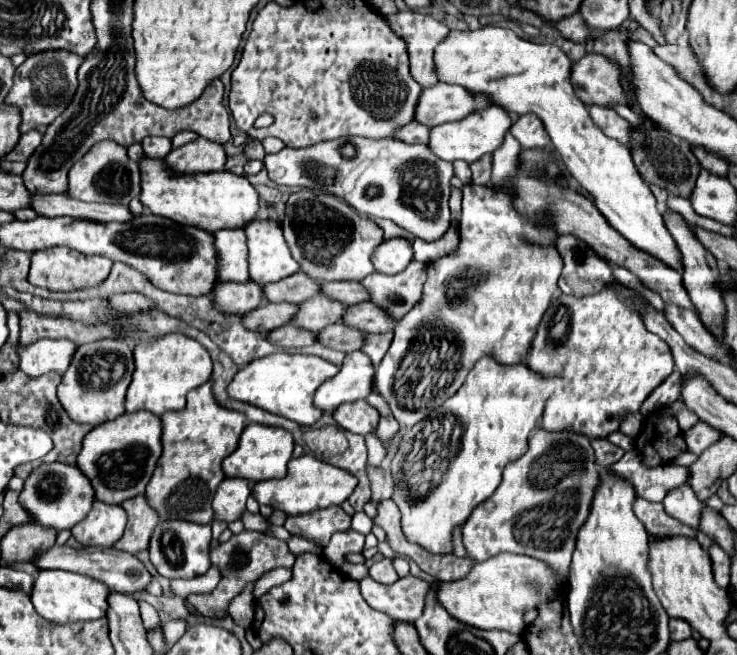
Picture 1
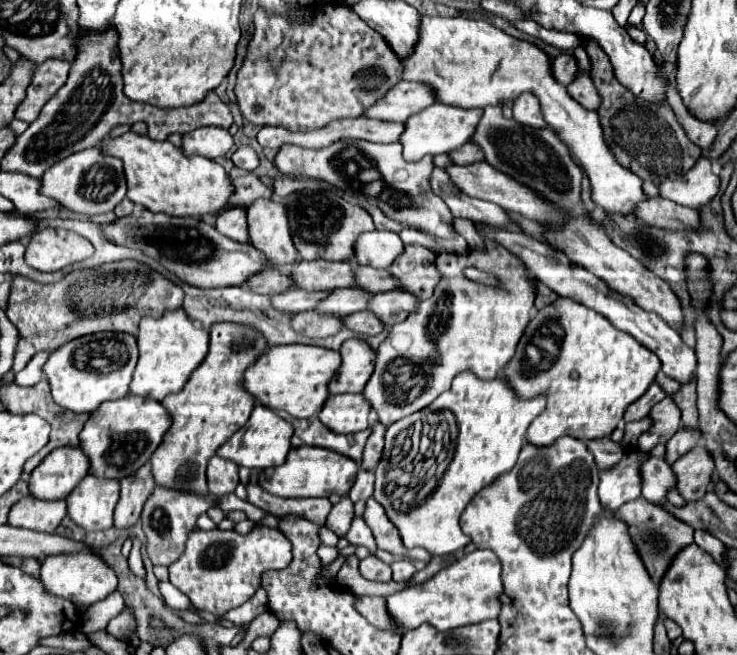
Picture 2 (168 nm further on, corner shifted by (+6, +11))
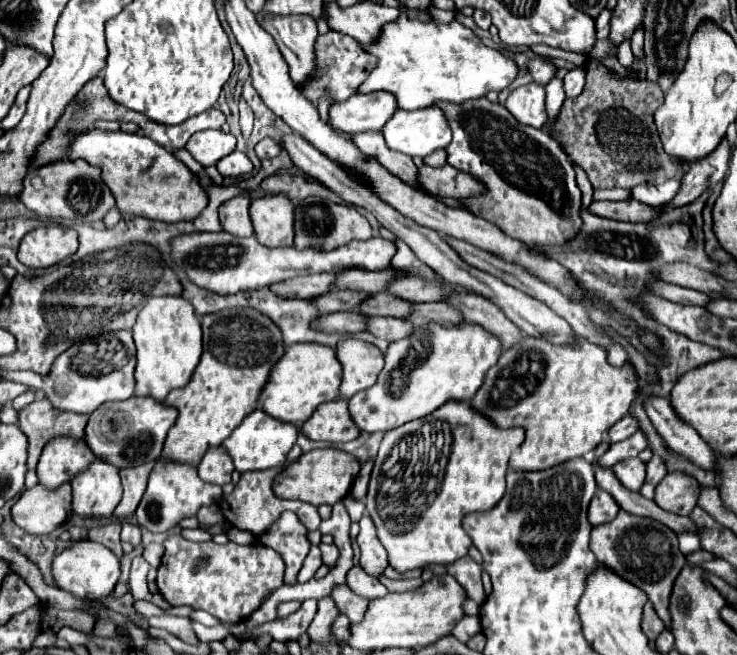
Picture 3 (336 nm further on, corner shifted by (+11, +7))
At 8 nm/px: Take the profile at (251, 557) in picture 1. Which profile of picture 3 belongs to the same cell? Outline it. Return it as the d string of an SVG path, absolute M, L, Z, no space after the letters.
M170 535L164 541L166 553L158 567L156 585L170 605L190 605L220 619L222 623L246 621L268 595L284 581L282 557L266 545L216 545L214 541L194 543L182 535Z

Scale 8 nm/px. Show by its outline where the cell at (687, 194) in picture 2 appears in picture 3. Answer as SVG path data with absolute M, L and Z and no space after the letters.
M666 179L662 185L636 185L630 189L630 197L650 207L660 207L664 201L670 201L676 195L678 187L678 179Z

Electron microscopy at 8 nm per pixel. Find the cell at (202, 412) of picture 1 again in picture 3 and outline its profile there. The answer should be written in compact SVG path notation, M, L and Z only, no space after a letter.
M230 307L202 317L204 353L188 385L172 389L164 399L178 409L178 421L168 431L162 457L198 465L210 445L222 445L240 421L256 409L270 369L284 355L286 343L278 325L252 307Z

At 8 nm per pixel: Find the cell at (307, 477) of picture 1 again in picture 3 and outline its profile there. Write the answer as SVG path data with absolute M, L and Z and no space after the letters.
M316 449L316 451L304 453L298 461L290 463L274 479L274 493L280 499L298 499L314 507L324 503L334 505L348 495L348 489L352 487L358 473L360 473L360 461L354 455L344 453L340 449Z

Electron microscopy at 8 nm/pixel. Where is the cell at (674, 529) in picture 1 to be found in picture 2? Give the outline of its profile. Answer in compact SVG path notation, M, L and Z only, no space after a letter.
M643 497L621 505L621 509L617 509L615 515L629 525L629 533L633 535L633 541L637 543L641 559L645 561L645 567L655 583L661 579L661 573L665 573L665 565L669 565L669 561L673 559L673 553L693 543L693 529L685 521L679 521L667 509L661 509L659 505L653 505Z

